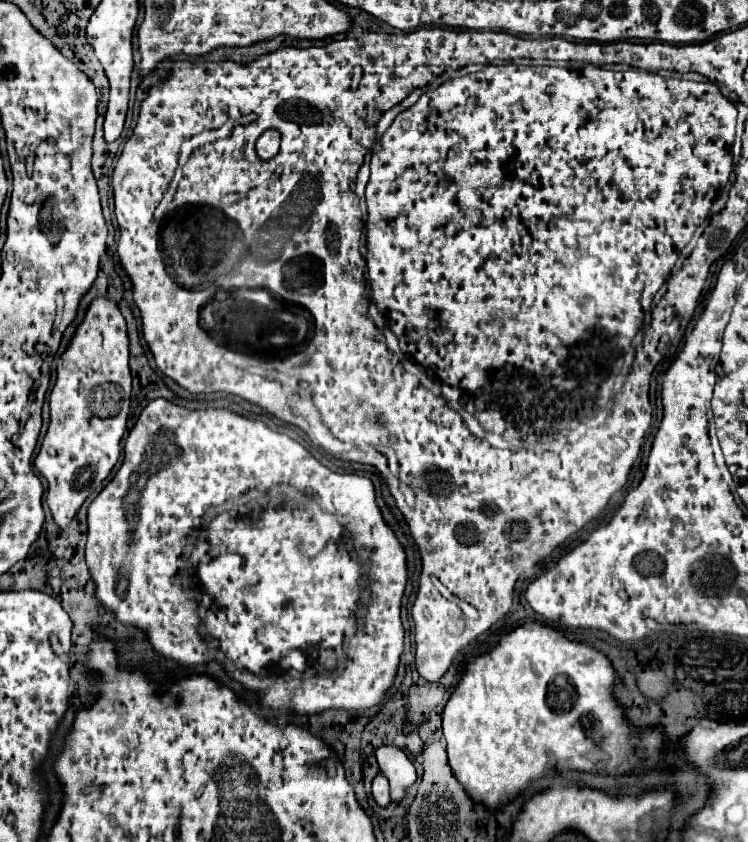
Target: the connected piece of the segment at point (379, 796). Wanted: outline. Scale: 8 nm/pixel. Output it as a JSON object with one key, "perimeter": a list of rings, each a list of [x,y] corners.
{"perimeter":[[[379,773],[373,779],[373,799],[375,799],[375,803],[379,807],[387,807],[391,803],[391,799],[389,799],[389,783],[387,783],[383,773]]]}

